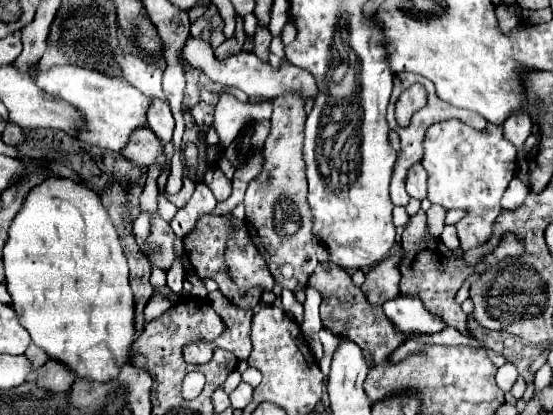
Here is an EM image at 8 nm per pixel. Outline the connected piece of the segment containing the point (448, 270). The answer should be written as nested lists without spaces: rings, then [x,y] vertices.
[[[420,210],[414,218],[410,218],[410,222],[406,224],[404,234],[402,234],[404,256],[398,266],[400,274],[402,274],[400,294],[420,298],[422,304],[426,306],[426,310],[430,310],[430,314],[440,316],[446,326],[452,326],[470,338],[472,332],[468,330],[468,314],[456,302],[456,292],[472,274],[482,274],[482,270],[490,270],[490,266],[496,266],[496,262],[500,262],[504,258],[514,258],[514,256],[522,254],[522,250],[524,250],[522,240],[514,238],[512,234],[506,234],[506,238],[502,238],[502,242],[492,252],[488,252],[478,264],[468,266],[464,260],[464,252],[460,248],[452,250],[440,238],[430,238],[426,212]]]

